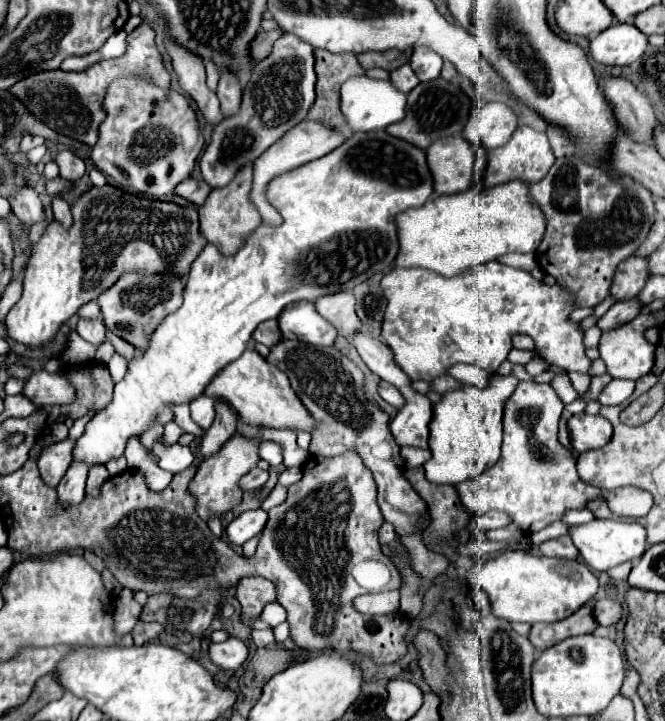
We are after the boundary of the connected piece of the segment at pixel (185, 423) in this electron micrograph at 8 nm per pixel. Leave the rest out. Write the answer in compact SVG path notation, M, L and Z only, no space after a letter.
M174 404L174 406L170 406L172 408L172 412L174 412L174 420L186 430L186 432L190 432L190 434L194 434L194 436L200 436L202 434L202 430L192 422L192 418L190 418L190 412L188 412L188 404Z

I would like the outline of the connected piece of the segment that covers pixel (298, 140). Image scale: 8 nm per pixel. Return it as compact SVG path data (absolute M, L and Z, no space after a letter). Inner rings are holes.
M304 120L298 126L294 126L288 134L284 134L284 138L280 138L276 144L272 144L260 158L254 160L254 180L252 180L252 192L250 192L250 202L256 206L256 210L262 216L262 222L268 226L280 226L282 218L278 214L276 208L270 206L268 198L266 198L266 190L268 184L272 182L272 178L290 172L294 168L298 168L300 164L312 162L316 158L322 158L324 154L332 152L334 148L338 148L344 142L344 136L336 130L330 130L328 126L320 124L320 122L312 122L312 120Z

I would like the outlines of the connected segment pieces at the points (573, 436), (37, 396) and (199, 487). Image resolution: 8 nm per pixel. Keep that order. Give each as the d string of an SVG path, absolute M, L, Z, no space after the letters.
M574 414L568 420L570 430L570 442L576 452L588 452L596 450L610 442L612 438L612 424L602 416L590 416L590 414Z
M42 370L32 374L26 380L24 394L38 406L68 406L76 400L76 388L64 372L50 374Z
M240 434L232 436L228 440L228 444L222 446L222 450L214 458L202 460L188 490L196 498L196 512L204 522L208 522L212 516L216 516L216 518L224 516L226 512L234 510L242 502L242 490L238 488L238 480L244 474L248 474L248 470L252 470L258 460L260 460L258 440L248 440Z

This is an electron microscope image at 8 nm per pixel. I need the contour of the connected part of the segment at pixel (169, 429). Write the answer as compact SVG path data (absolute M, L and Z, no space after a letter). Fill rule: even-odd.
M166 424L166 428L164 428L164 440L166 440L166 444L178 442L178 438L182 434L184 434L184 430L178 424Z

